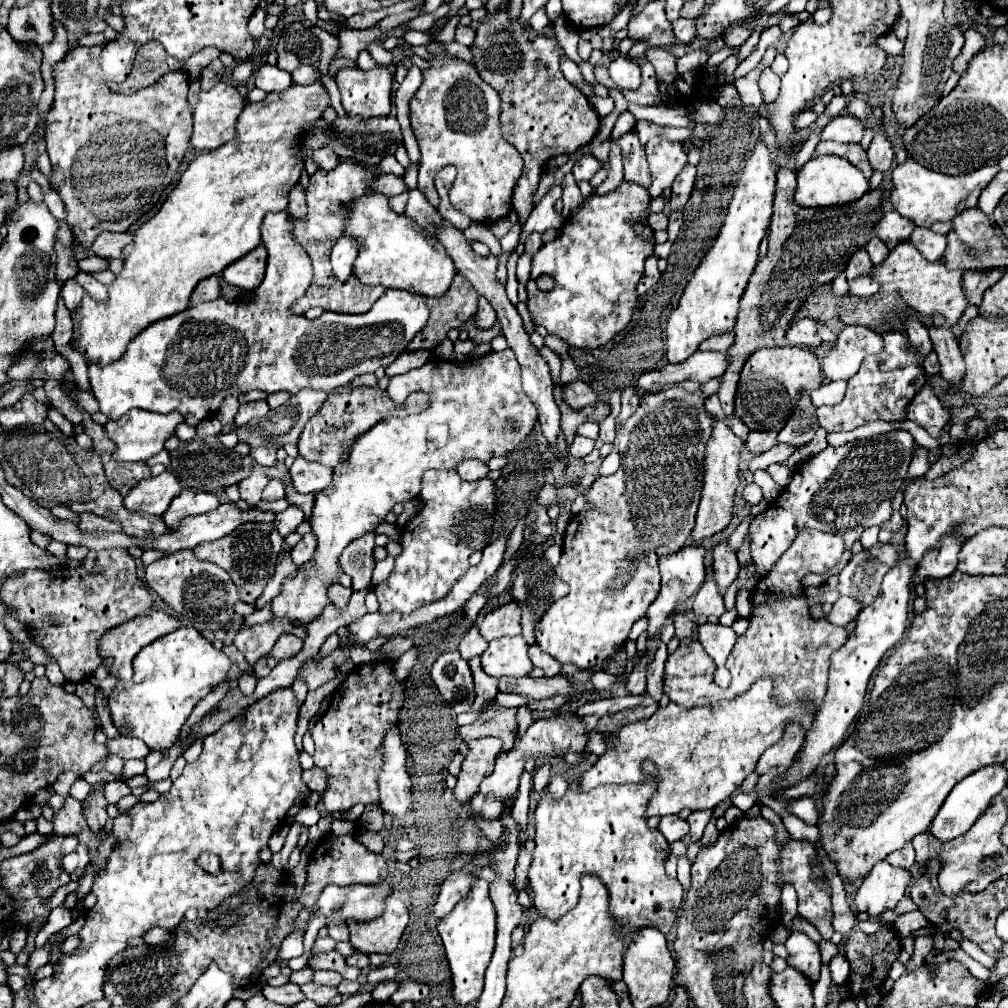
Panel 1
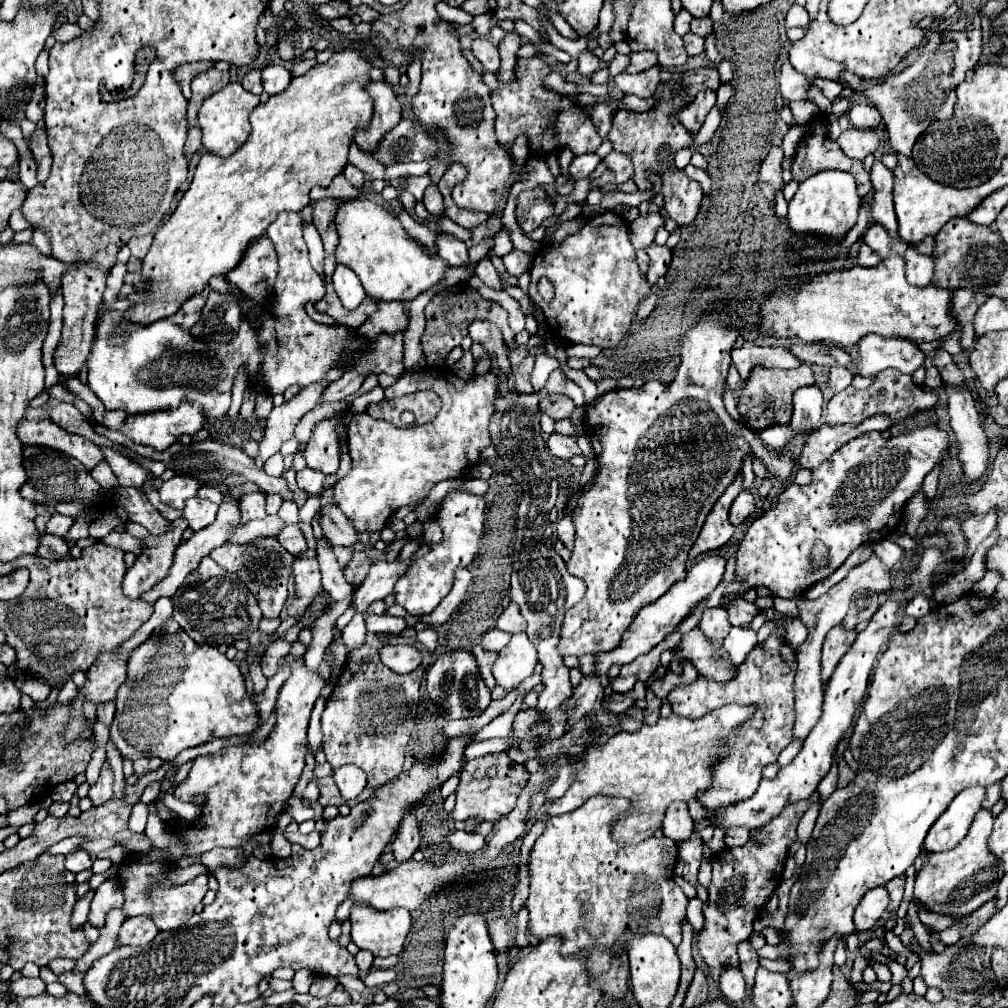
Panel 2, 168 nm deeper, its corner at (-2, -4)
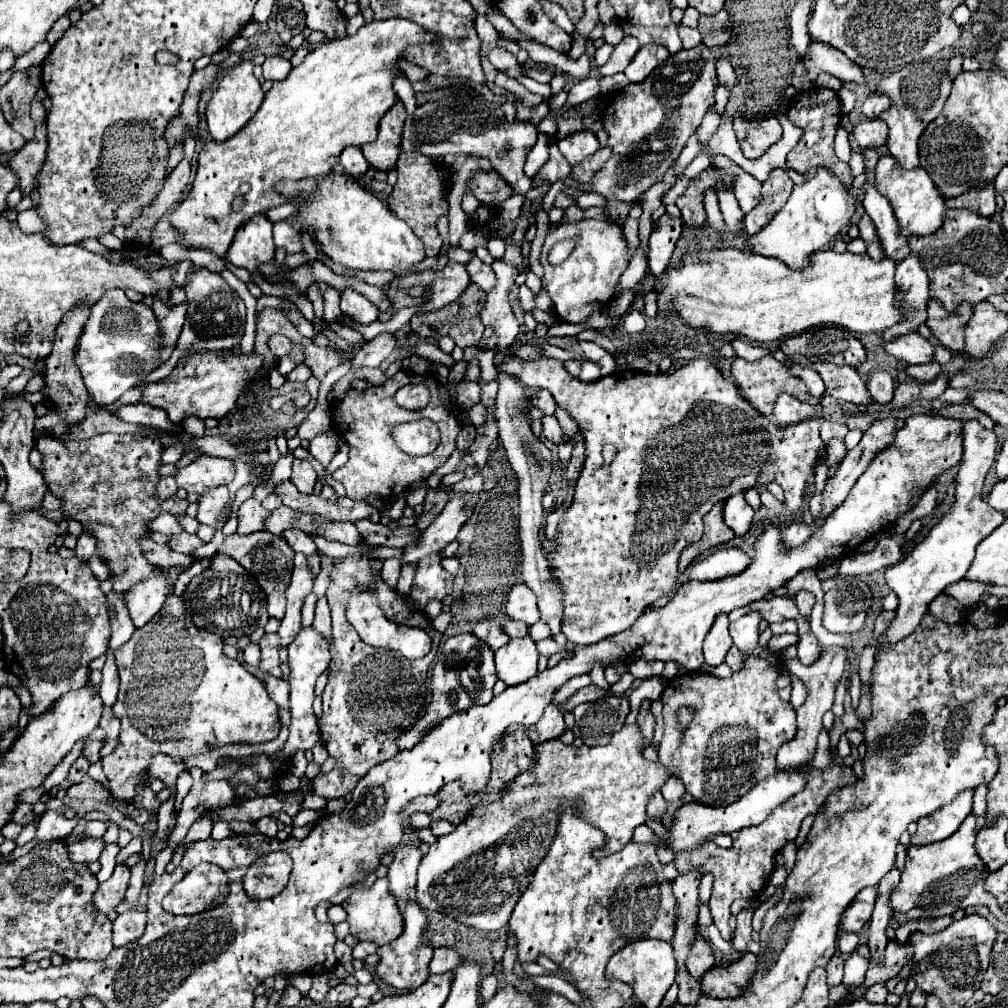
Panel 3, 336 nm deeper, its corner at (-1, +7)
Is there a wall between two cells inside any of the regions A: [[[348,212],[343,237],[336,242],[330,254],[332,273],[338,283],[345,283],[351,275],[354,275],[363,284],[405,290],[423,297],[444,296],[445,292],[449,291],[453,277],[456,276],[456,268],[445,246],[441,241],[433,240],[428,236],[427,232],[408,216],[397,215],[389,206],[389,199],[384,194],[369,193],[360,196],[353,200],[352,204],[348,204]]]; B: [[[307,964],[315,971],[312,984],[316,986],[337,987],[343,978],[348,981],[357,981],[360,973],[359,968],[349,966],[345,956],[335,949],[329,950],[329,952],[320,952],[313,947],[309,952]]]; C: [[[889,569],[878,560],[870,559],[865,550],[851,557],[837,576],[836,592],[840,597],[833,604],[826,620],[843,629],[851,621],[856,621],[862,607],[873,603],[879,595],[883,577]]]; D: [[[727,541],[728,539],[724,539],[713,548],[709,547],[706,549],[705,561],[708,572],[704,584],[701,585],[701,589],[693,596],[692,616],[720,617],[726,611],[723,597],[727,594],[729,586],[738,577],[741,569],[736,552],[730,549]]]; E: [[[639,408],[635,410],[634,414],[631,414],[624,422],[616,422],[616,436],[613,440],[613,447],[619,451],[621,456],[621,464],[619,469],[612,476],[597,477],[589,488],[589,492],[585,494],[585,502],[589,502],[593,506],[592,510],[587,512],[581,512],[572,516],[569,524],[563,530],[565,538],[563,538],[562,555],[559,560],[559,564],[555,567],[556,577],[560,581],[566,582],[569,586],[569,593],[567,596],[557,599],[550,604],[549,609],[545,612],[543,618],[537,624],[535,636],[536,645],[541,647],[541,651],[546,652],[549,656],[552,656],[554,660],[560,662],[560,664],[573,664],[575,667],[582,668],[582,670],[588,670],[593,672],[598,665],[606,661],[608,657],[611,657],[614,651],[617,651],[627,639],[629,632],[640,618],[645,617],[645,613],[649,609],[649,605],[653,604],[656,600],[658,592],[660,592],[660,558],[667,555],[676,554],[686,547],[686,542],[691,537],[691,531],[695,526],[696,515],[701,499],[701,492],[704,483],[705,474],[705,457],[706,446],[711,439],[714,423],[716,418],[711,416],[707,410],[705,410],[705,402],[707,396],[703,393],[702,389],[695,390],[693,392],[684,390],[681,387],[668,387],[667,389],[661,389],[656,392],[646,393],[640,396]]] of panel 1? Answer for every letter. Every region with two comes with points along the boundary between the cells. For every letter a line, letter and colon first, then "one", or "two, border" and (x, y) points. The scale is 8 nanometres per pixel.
A: two, border (343, 236), (349, 236), (356, 241), (357, 253), (352, 262), (352, 274)
B: two, border (314, 970), (333, 970), (342, 978)
C: two, border (840, 596), (852, 597), (862, 606)
D: two, border (712, 548), (711, 569), (713, 572), (713, 582), (722, 597)
E: one

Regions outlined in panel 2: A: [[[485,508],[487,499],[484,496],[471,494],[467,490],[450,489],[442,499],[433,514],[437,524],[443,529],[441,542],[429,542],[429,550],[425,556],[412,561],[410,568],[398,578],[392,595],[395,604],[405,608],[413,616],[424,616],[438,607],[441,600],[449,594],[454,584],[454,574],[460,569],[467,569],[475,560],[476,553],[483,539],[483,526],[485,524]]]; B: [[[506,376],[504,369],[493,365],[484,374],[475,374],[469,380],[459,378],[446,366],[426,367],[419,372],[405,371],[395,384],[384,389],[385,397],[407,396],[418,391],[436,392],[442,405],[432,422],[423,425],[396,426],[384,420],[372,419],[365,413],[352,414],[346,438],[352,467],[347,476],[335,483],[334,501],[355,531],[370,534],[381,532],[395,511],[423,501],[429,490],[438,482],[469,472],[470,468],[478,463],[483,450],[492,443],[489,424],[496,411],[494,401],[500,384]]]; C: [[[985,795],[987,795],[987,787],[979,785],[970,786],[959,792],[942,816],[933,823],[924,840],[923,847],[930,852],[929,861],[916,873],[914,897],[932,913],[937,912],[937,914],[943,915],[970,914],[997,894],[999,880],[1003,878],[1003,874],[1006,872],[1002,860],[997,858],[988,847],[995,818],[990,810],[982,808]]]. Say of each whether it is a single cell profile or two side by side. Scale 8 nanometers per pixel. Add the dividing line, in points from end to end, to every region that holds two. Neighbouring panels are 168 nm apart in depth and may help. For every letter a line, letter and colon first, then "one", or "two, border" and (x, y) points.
A: one
B: one
C: two, border (981, 806), (974, 814), (968, 827), (968, 832), (953, 847), (930, 853)

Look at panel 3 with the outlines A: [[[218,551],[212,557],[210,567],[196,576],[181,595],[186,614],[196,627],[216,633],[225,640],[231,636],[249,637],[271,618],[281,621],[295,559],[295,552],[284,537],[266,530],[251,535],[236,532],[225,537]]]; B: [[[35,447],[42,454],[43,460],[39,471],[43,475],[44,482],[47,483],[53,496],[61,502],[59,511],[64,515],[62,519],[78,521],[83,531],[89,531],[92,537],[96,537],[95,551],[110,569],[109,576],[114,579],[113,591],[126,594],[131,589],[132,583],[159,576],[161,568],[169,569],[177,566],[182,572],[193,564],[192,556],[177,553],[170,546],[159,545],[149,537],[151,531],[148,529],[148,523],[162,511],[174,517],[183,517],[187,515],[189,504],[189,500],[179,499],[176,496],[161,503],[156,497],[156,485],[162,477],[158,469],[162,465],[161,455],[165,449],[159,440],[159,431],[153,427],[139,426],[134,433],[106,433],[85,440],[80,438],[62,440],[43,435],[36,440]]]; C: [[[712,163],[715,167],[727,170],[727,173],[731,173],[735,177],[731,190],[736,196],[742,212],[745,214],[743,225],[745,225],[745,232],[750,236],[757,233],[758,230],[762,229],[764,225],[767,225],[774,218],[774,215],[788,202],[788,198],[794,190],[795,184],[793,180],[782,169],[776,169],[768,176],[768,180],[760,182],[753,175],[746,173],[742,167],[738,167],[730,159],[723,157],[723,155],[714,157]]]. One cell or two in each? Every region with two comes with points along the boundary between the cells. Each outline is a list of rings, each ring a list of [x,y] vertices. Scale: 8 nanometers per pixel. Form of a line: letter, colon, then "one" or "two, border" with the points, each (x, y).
A: two, border (218, 552), (234, 558), (254, 577), (266, 596), (266, 610), (271, 617)
B: two, border (148, 536), (143, 536), (139, 540), (140, 546), (143, 554), (160, 568)
C: two, border (762, 182), (759, 203), (745, 214)

